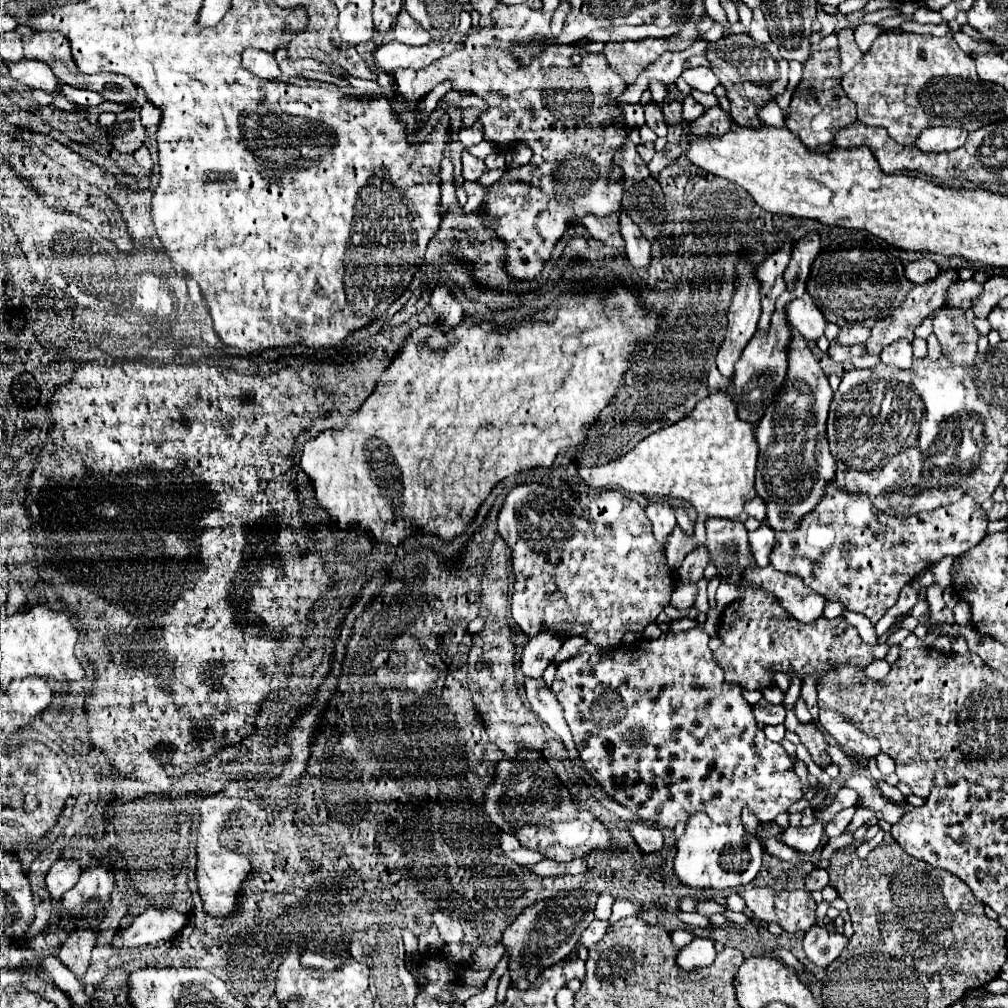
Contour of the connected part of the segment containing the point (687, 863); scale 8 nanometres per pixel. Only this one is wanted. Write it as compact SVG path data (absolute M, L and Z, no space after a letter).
M694 813L686 823L686 833L678 839L674 857L674 875L676 879L694 889L728 889L740 887L754 881L762 865L762 847L754 835L746 833L740 821L730 825L714 825L706 813Z

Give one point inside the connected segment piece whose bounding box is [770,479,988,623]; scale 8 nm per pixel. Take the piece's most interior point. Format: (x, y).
(847, 550)

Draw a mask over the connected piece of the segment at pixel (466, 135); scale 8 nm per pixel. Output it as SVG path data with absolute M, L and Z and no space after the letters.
M474 123L470 127L461 128L458 132L459 139L466 149L483 140L483 126Z

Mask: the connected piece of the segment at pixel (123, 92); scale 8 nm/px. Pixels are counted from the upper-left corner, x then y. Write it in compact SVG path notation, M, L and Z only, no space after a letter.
M103 72L92 75L92 84L86 85L86 90L100 93L105 100L126 103L136 98L138 87L121 74Z

